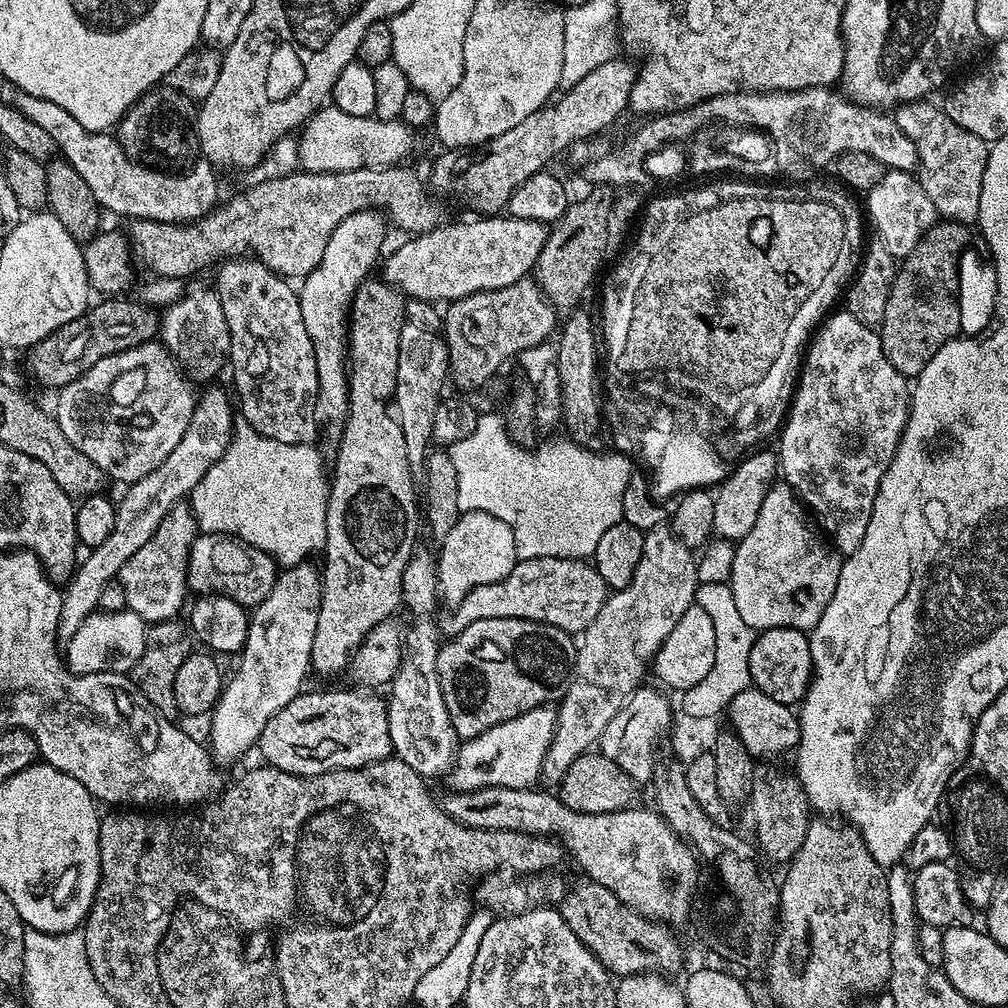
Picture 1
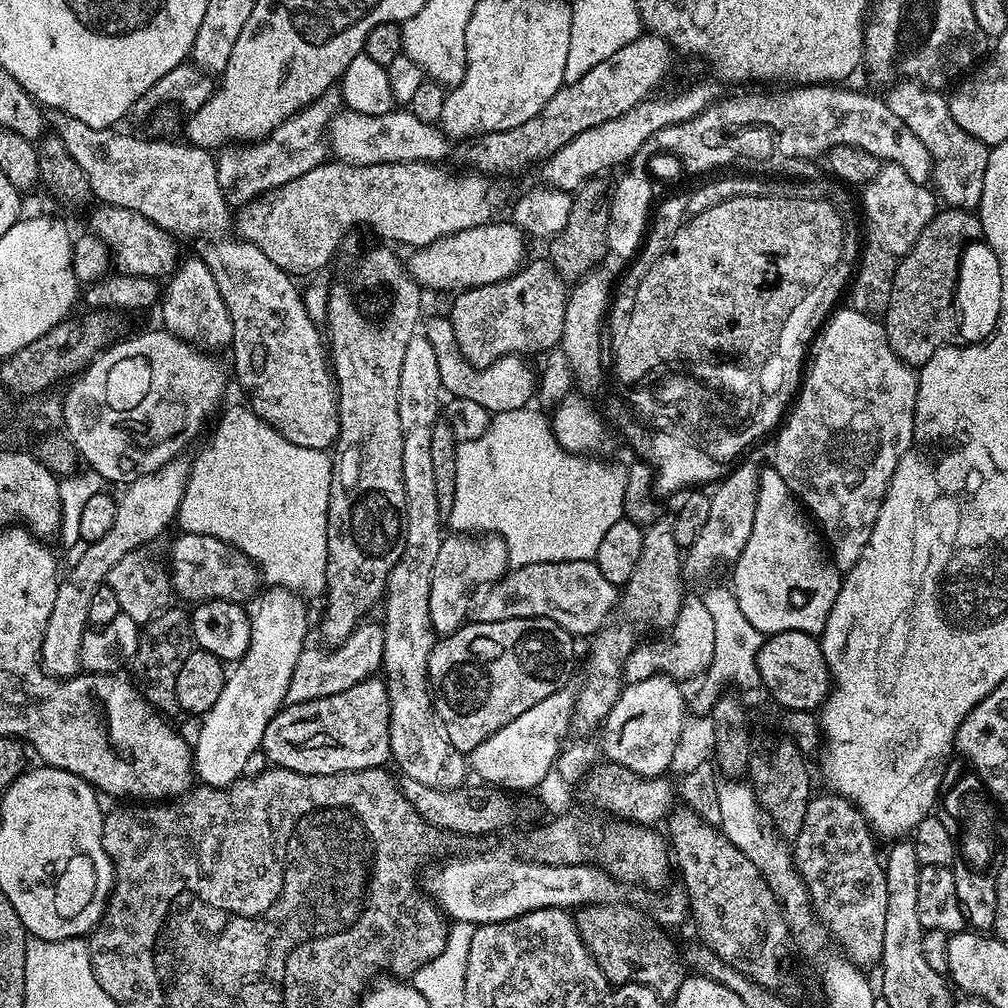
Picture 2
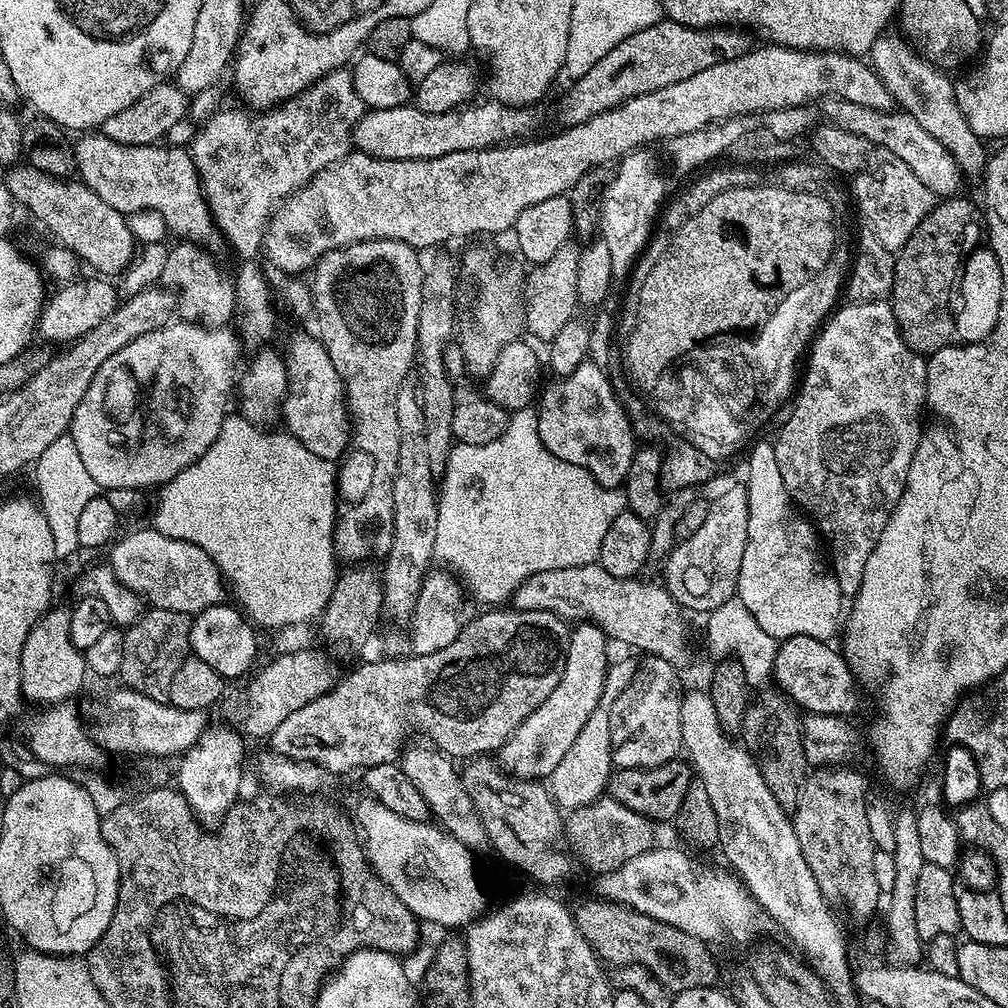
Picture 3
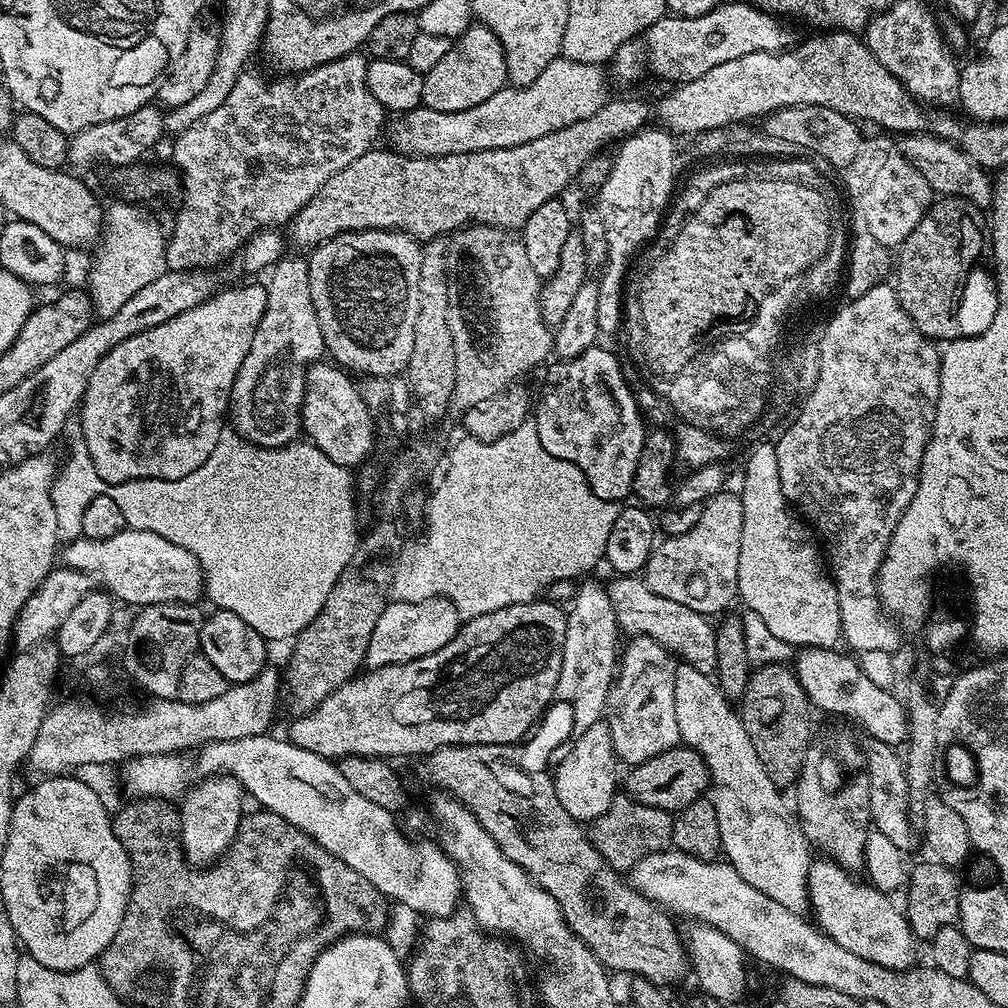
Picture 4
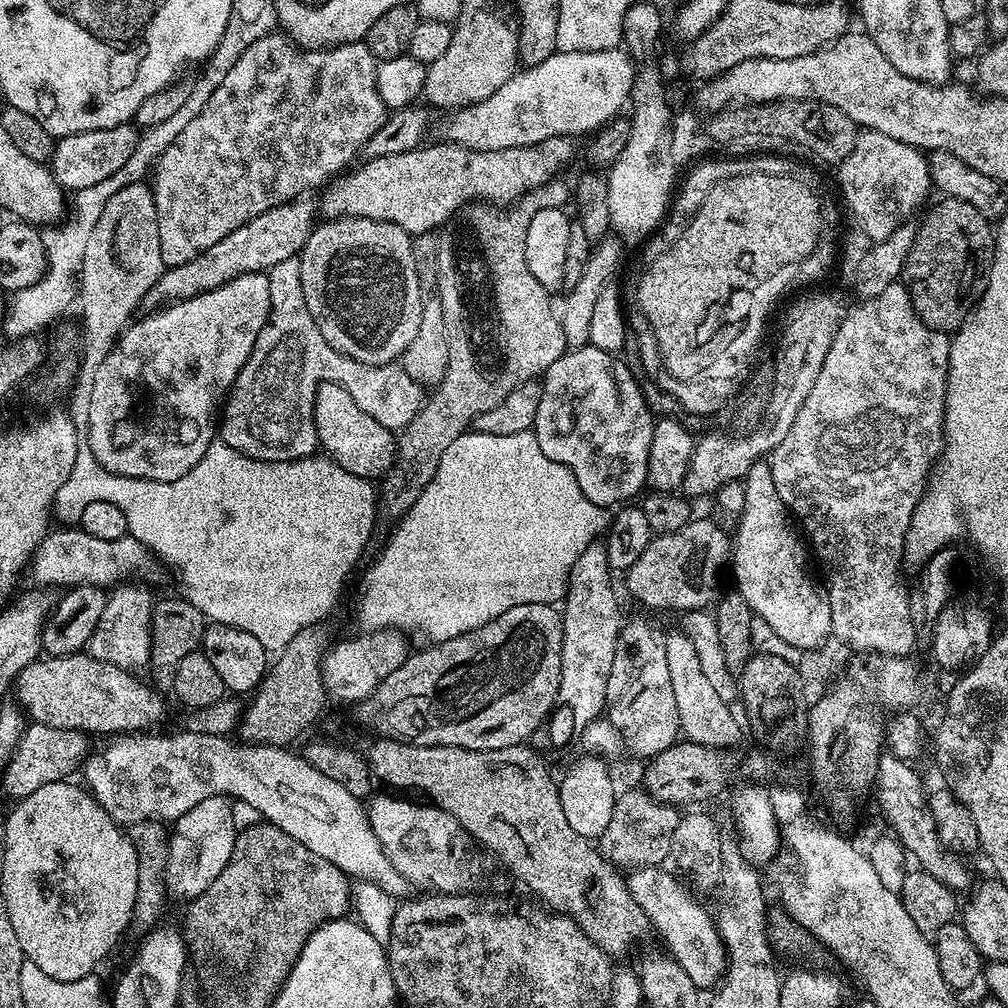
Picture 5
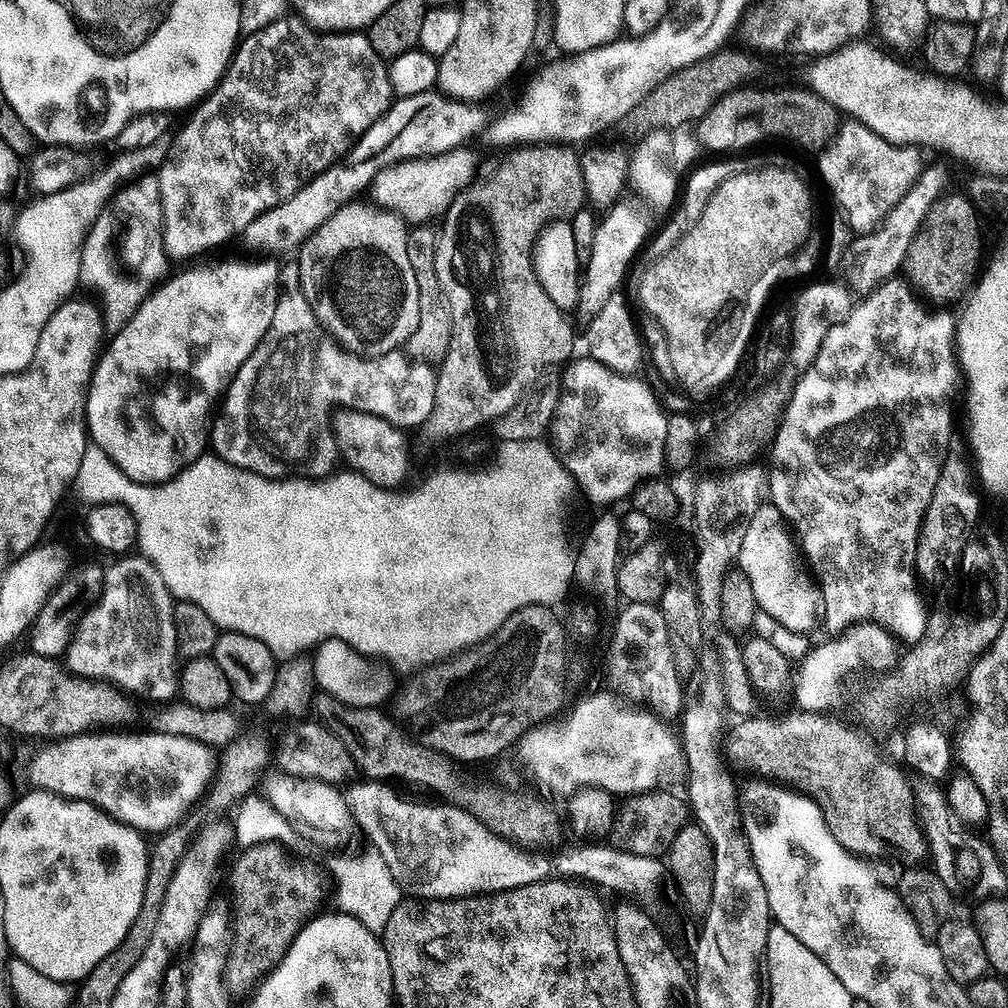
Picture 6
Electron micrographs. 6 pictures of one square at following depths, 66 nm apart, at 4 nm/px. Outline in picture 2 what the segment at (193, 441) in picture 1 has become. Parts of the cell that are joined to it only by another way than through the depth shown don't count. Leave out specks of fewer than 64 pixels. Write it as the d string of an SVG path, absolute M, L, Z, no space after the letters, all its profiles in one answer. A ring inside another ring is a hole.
M179 456L174 459L172 459L170 462L166 464L164 467L160 467L158 470L154 472L154 474L146 474L141 476L140 478L136 480L132 480L129 485L127 485L123 489L123 496L121 496L117 499L117 506L114 514L114 523L110 525L110 530L105 534L102 539L100 540L93 540L91 543L87 545L88 548L85 550L84 553L81 554L80 557L76 560L76 565L73 566L72 569L69 570L68 573L63 573L62 579L57 583L56 585L56 597L54 598L54 610L50 610L50 622L46 622L46 630L42 634L42 638L40 639L40 666L44 669L45 672L48 673L50 676L55 676L57 678L67 678L70 676L75 676L77 673L81 671L80 666L80 647L82 646L82 638L84 637L84 633L86 631L87 627L87 621L88 621L88 614L90 610L90 602L94 598L94 594L96 592L99 592L102 585L107 581L108 574L110 570L114 570L114 566L118 566L118 562L122 562L122 558L126 558L127 556L131 556L133 554L139 553L141 551L140 548L143 546L143 544L148 544L151 542L151 540L156 540L159 538L160 535L163 534L164 531L168 528L168 523L171 525L173 523L173 520L176 517L176 512L180 508L181 500L182 500L182 494L185 493L185 486L188 484L188 478L190 474L190 467L191 467L191 459L188 457L186 459L186 456Z

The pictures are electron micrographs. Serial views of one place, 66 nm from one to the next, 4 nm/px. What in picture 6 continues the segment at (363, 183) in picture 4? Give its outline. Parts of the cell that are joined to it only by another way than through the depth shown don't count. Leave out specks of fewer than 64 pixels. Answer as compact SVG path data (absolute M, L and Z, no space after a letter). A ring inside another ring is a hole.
M461 146L441 156L423 156L386 166L377 173L370 185L371 203L377 208L398 214L409 225L427 224L443 217L454 198L477 179L476 156L471 147Z

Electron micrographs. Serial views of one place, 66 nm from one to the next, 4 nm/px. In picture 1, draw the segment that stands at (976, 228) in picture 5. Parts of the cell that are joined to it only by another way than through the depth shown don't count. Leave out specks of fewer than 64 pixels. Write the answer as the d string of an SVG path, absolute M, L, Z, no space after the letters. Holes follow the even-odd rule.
M941 219L935 226L928 231L918 242L918 246L914 246L914 250L909 256L903 257L899 261L896 277L893 280L893 286L890 290L889 301L886 302L885 316L878 325L880 341L882 342L882 350L886 354L886 358L890 358L890 366L894 366L894 370L898 370L905 378L915 378L919 376L922 370L926 370L926 362L930 362L930 358L934 358L934 354L938 354L938 350L942 350L942 346L946 346L946 342L957 339L961 335L959 324L959 260L960 255L973 242L971 227L967 223L960 223L954 220Z

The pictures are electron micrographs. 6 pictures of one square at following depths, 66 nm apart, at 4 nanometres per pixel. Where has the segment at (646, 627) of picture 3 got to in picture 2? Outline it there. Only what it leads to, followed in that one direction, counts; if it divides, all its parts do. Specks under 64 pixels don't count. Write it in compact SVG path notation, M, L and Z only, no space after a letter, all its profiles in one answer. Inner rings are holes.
M595 559L567 560L566 562L538 562L530 566L515 568L509 571L496 585L493 585L477 612L474 612L475 621L498 622L509 621L510 618L550 618L558 622L574 638L580 636L591 637L609 623L608 615L618 608L618 588L602 574Z

